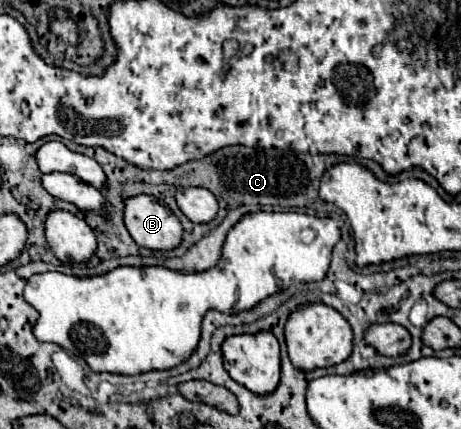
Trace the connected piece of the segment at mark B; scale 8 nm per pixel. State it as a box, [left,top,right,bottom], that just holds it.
[125,195,183,251]

